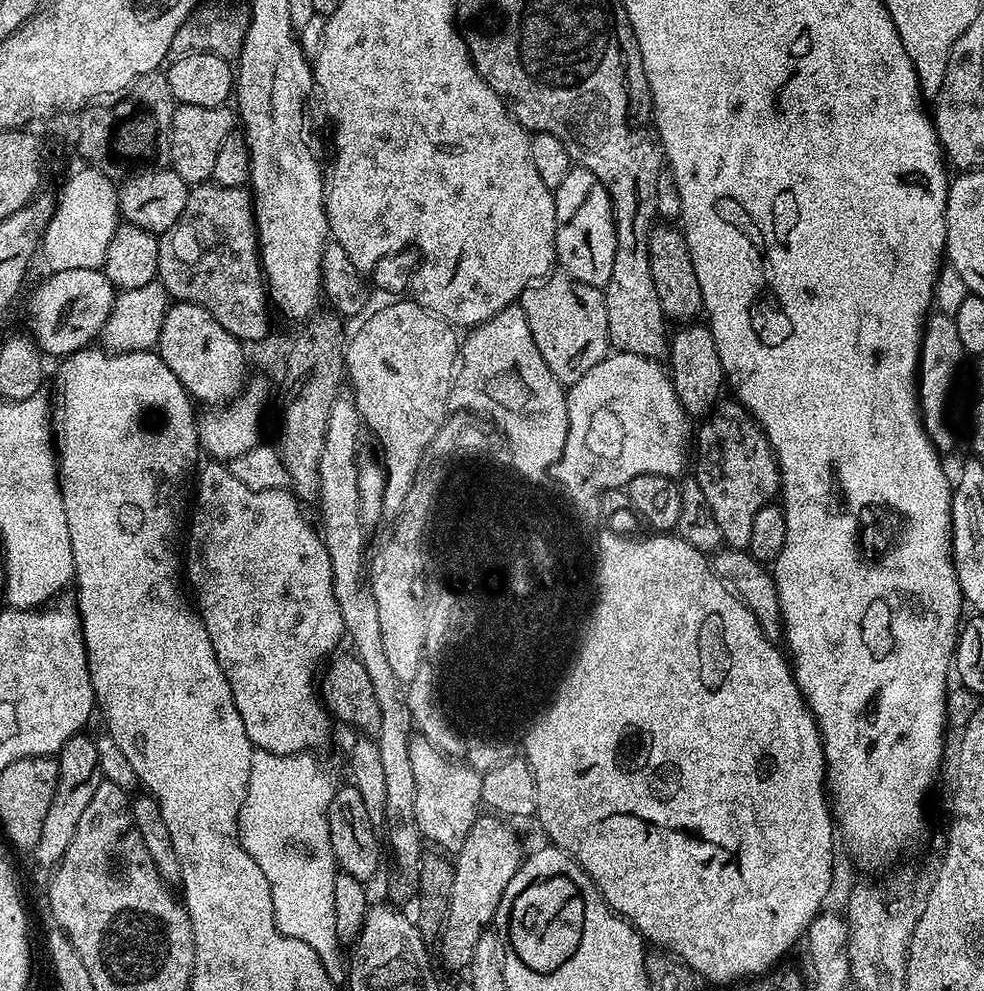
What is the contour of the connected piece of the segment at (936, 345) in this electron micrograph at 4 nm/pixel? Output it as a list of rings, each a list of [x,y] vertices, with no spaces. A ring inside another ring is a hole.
[[[948,314],[929,315],[924,325],[924,339],[920,341],[918,403],[924,431],[928,433],[936,449],[944,454],[952,448],[952,432],[948,429],[947,418],[944,417],[944,407],[948,404],[948,391],[952,388],[952,379],[955,378],[963,360],[966,360],[966,353],[962,346],[962,338],[958,338],[955,319]]]

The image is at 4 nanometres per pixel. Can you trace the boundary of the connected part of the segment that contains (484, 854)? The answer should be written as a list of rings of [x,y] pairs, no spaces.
[[[495,814],[481,815],[474,822],[470,834],[462,842],[460,851],[455,853],[453,867],[453,888],[449,894],[448,917],[444,923],[443,931],[438,939],[440,946],[440,960],[448,968],[467,969],[472,961],[474,946],[478,946],[478,938],[489,927],[492,919],[497,919],[500,899],[514,874],[520,869],[522,855],[520,856],[520,844],[516,836],[507,828],[505,821]]]

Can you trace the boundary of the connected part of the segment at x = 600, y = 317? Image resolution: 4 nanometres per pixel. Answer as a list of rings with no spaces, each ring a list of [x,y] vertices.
[[[552,274],[543,282],[530,286],[520,296],[518,307],[526,314],[526,322],[530,326],[530,334],[534,338],[534,346],[538,346],[538,354],[546,366],[550,366],[550,374],[558,378],[565,386],[572,385],[584,374],[609,355],[608,323],[606,322],[606,302],[604,293],[594,286],[586,286],[586,282],[578,282],[567,274]]]

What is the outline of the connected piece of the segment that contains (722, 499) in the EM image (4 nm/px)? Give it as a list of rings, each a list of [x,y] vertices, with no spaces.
[[[721,399],[701,424],[704,425],[700,433],[697,431],[694,436],[694,478],[700,483],[702,494],[706,494],[706,502],[710,502],[712,517],[718,522],[718,530],[722,530],[724,544],[747,549],[750,526],[754,526],[758,510],[773,503],[780,490],[776,456],[755,418],[735,399]]]

